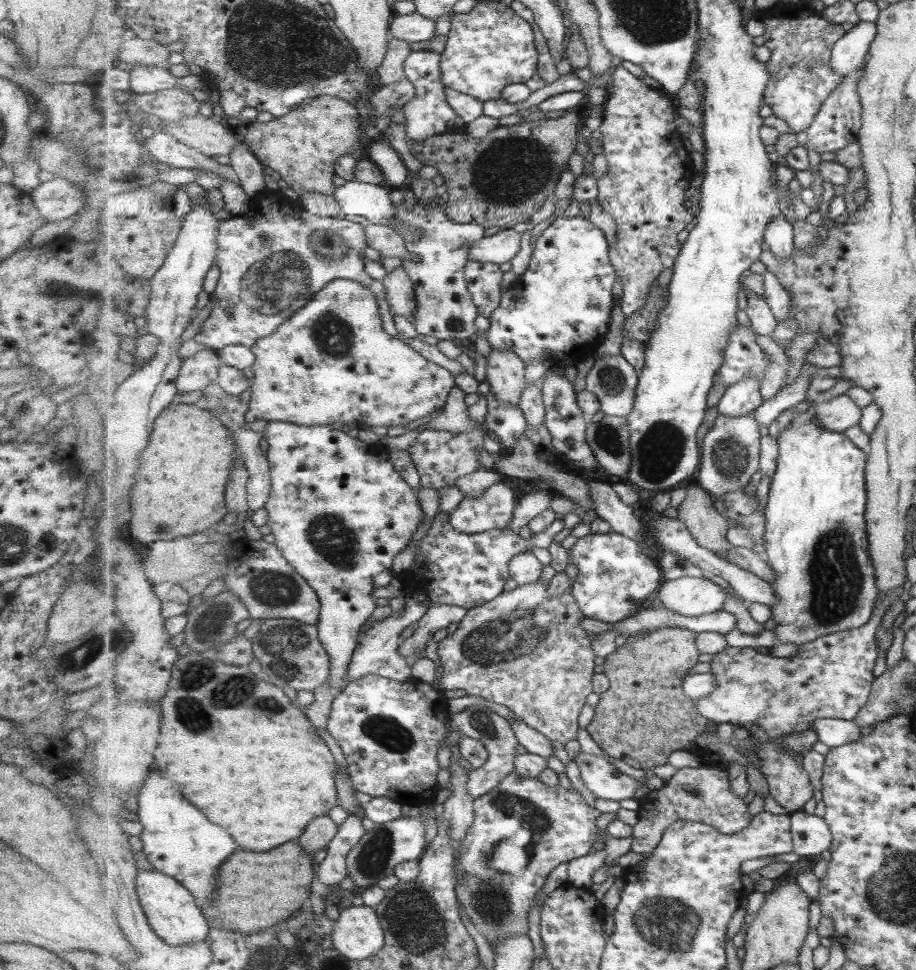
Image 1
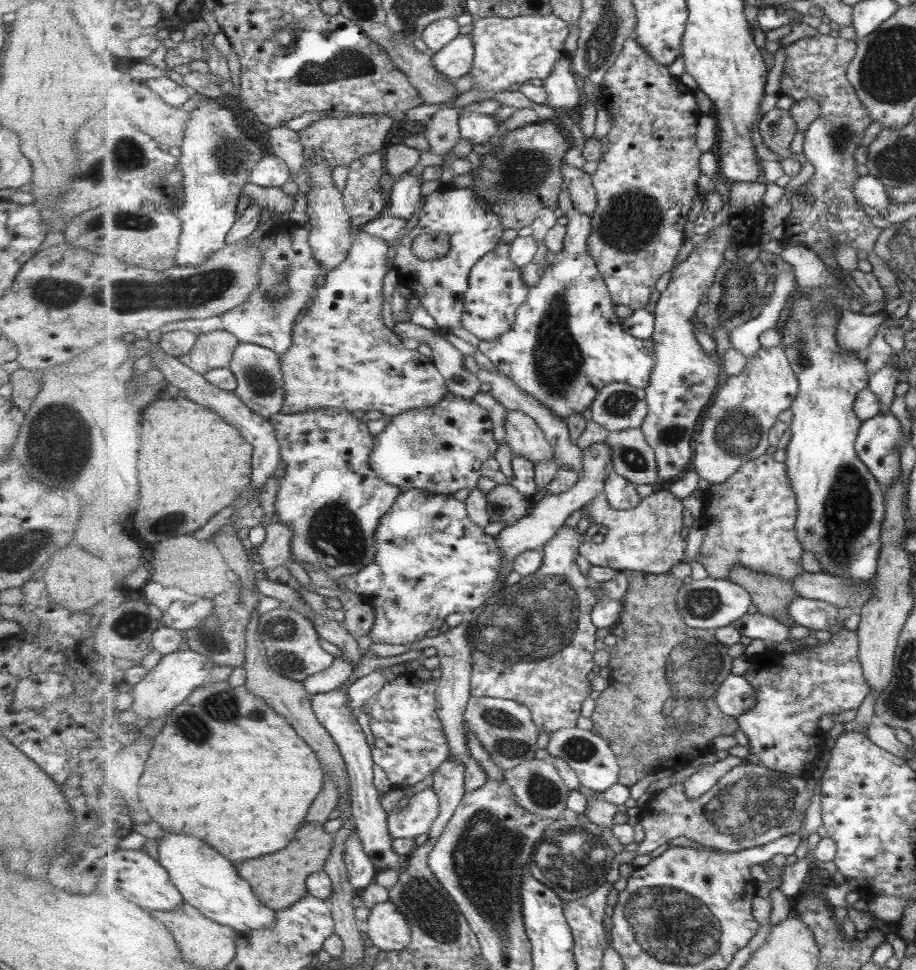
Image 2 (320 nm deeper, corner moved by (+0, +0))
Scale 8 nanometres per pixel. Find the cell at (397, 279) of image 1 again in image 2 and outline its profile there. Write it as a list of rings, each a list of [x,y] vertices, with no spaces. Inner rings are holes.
[[[399,322],[393,328],[400,337],[422,340],[432,350],[432,360],[439,372],[445,377],[447,386],[452,393],[463,398],[473,399],[481,392],[481,381],[478,373],[465,368],[464,354],[451,344],[440,331],[423,328],[410,322]]]

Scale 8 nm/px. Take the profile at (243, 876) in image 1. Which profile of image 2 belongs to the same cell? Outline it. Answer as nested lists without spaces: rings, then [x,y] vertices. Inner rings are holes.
[[[305,824],[289,848],[285,848],[283,852],[275,852],[273,858],[263,856],[239,864],[239,874],[251,882],[263,904],[276,911],[289,908],[308,896],[308,878],[324,870],[335,841],[335,834],[327,832],[323,824]]]

